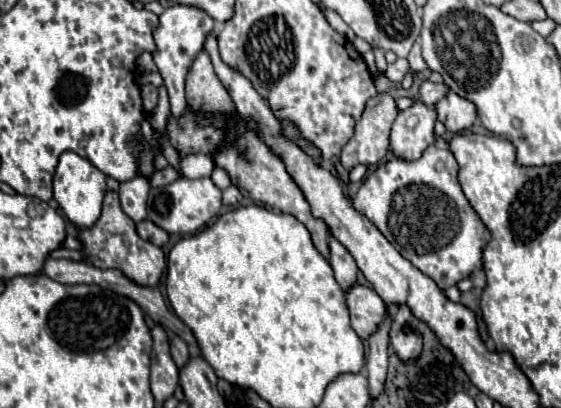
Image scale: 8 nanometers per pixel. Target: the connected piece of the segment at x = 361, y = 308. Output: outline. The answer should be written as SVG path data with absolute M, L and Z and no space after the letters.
M352 286L350 292L346 292L346 304L352 318L352 328L362 340L368 340L388 318L388 310L384 300L366 286Z

